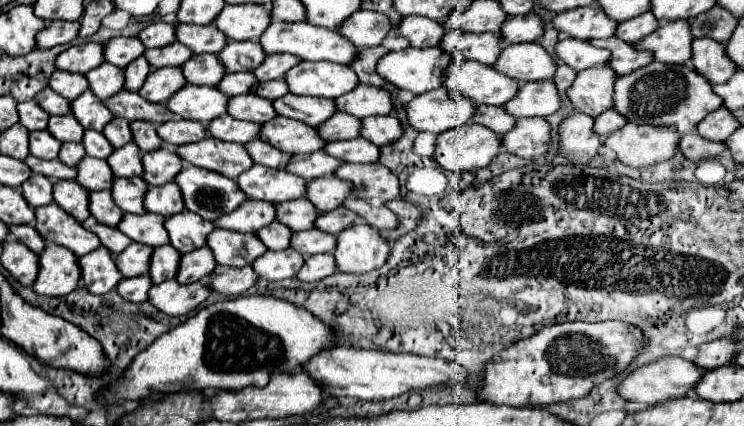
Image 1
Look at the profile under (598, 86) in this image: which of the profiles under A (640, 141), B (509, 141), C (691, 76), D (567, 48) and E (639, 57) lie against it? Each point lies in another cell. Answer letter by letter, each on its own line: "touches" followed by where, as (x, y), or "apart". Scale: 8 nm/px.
A: apart
B: apart
C: touches (612, 91)
D: touches (592, 66)
E: touches (612, 70)

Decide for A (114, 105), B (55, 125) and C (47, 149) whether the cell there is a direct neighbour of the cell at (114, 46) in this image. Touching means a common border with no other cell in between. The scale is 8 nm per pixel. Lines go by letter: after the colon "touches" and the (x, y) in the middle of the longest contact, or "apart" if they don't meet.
A: apart
B: apart
C: apart

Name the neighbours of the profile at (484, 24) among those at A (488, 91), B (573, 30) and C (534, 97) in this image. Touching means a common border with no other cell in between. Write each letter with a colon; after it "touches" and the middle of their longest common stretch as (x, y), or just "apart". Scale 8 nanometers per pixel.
A: apart
B: apart
C: apart

